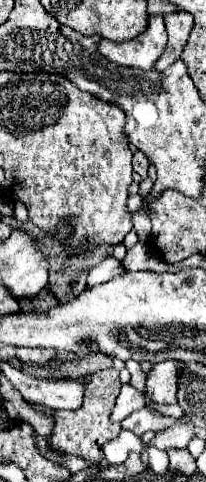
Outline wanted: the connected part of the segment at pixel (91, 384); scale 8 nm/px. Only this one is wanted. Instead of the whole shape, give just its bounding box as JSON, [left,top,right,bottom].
[51,369,121,461]

